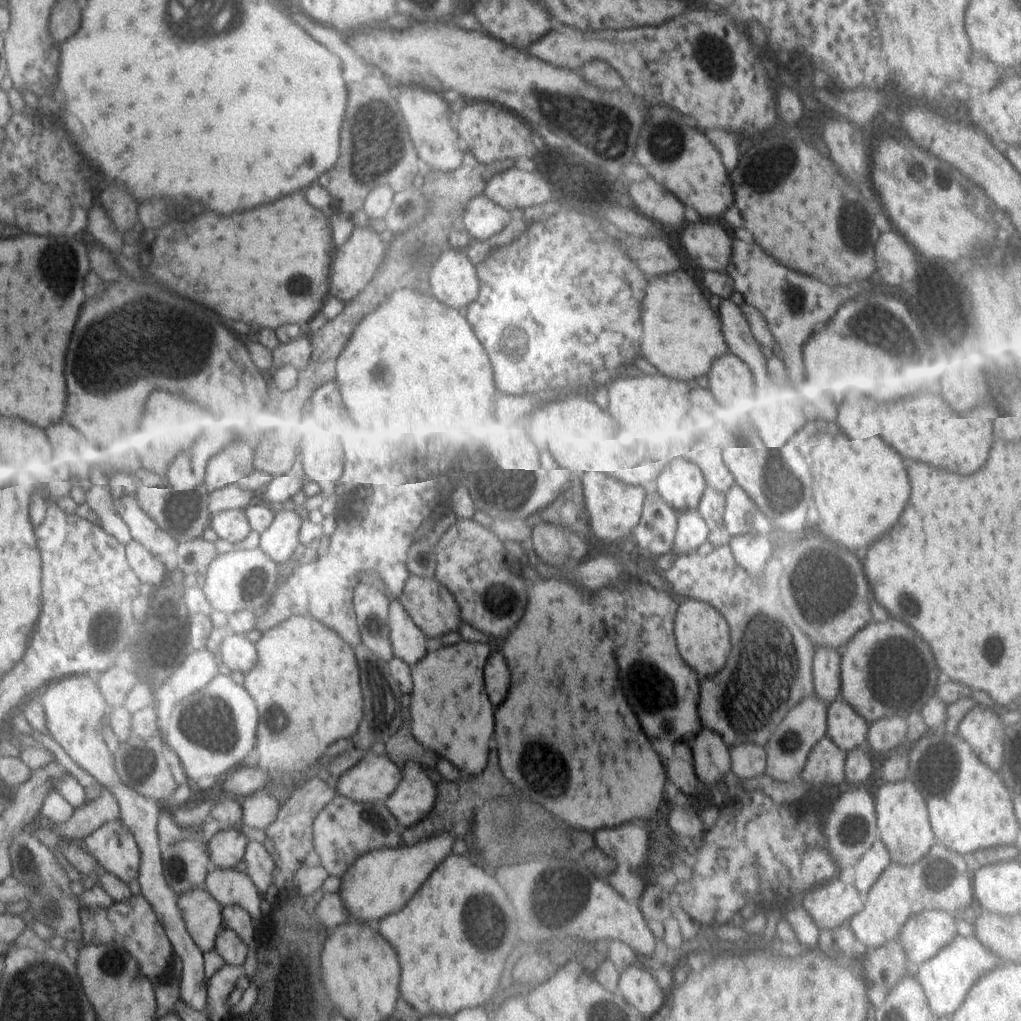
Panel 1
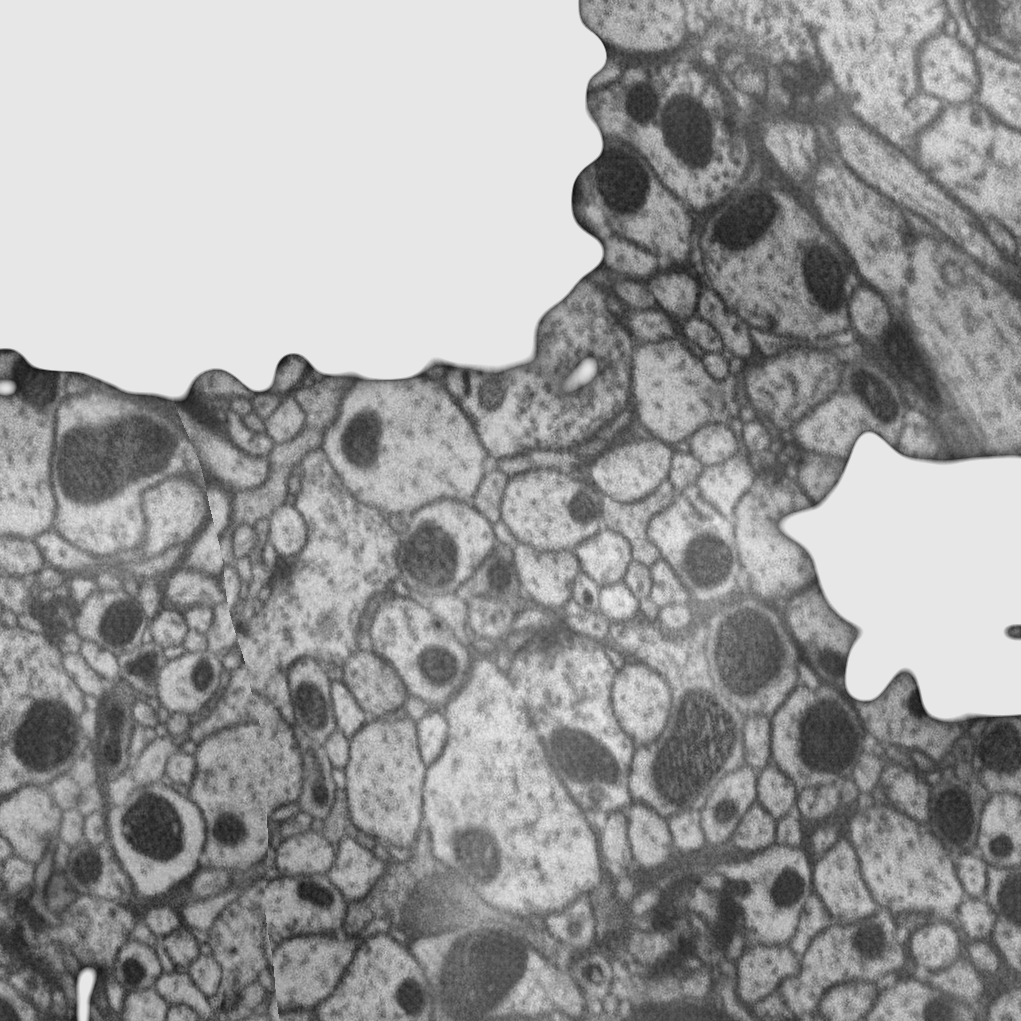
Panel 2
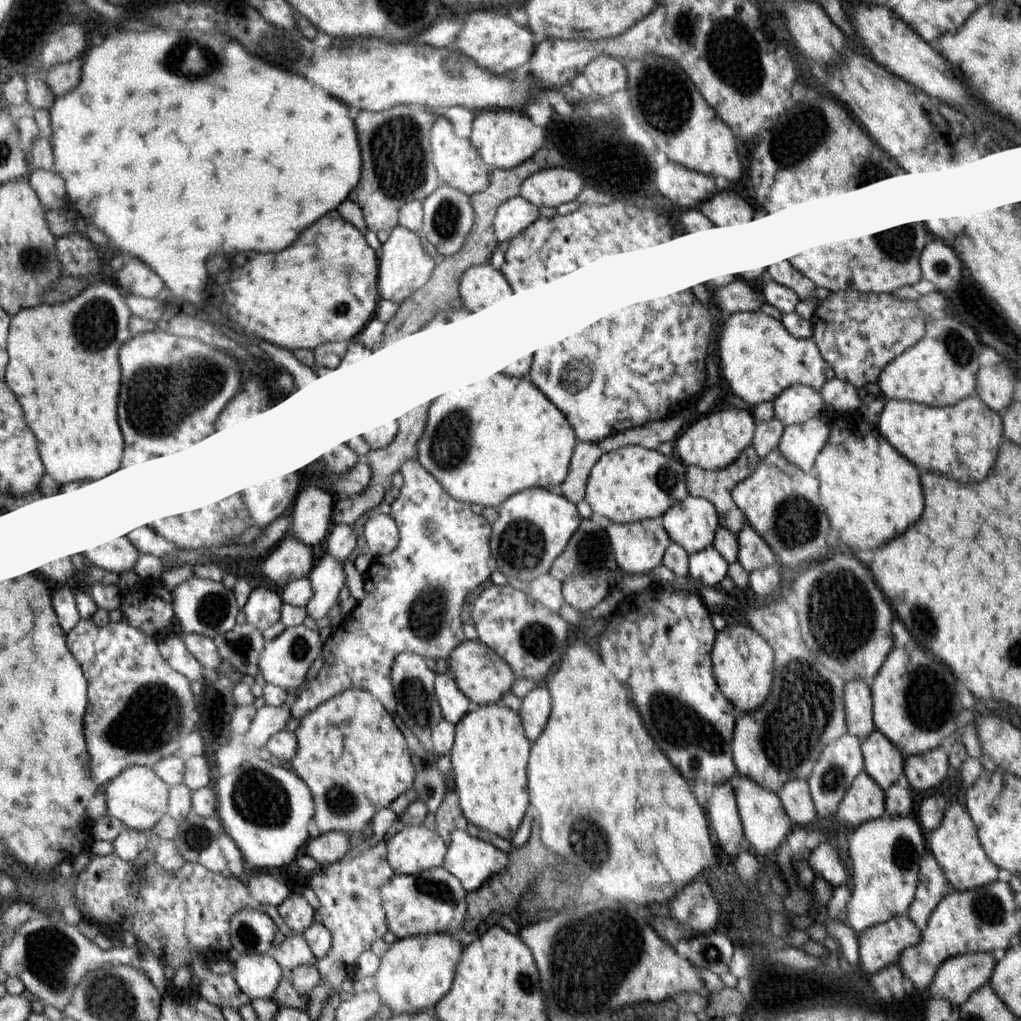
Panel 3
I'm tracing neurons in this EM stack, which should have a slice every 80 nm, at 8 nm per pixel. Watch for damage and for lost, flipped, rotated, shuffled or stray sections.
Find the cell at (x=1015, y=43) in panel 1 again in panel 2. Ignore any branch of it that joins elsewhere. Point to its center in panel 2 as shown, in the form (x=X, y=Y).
(x=946, y=69)

